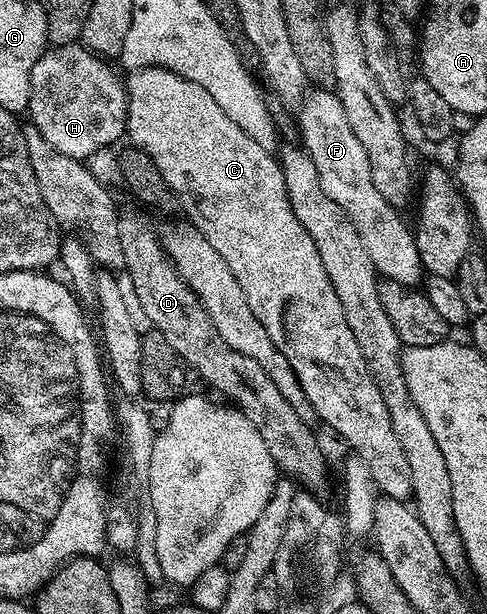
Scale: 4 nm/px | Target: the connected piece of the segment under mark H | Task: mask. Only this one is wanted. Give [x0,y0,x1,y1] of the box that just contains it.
[29,42,126,160]

